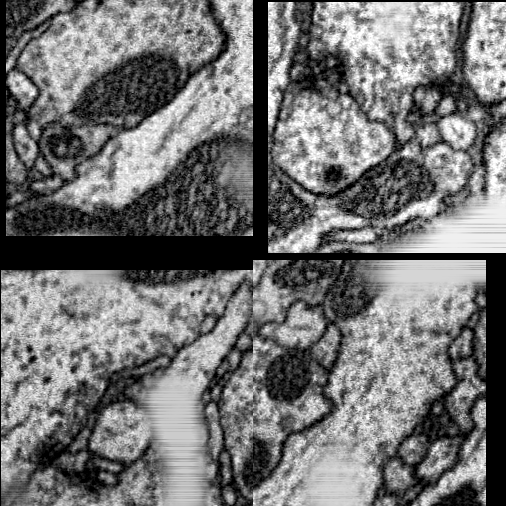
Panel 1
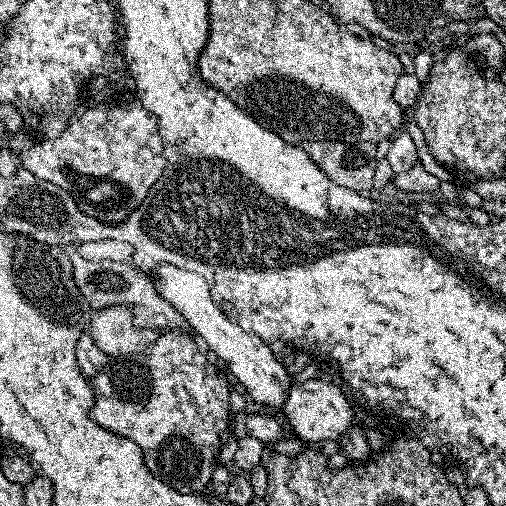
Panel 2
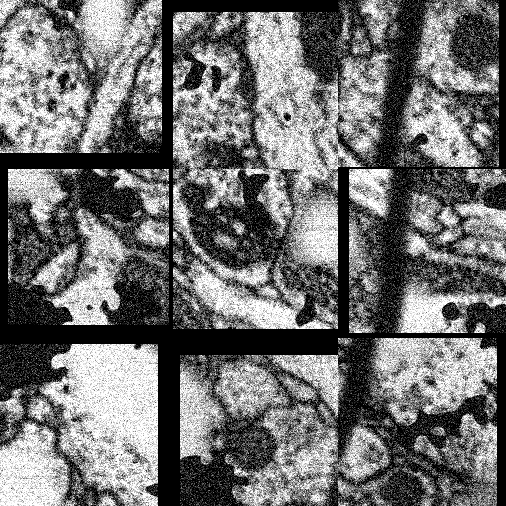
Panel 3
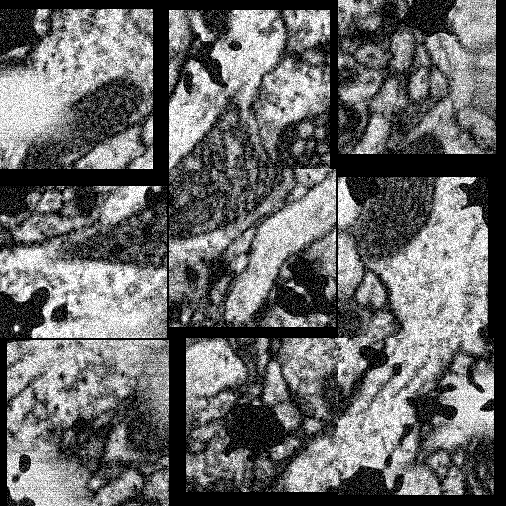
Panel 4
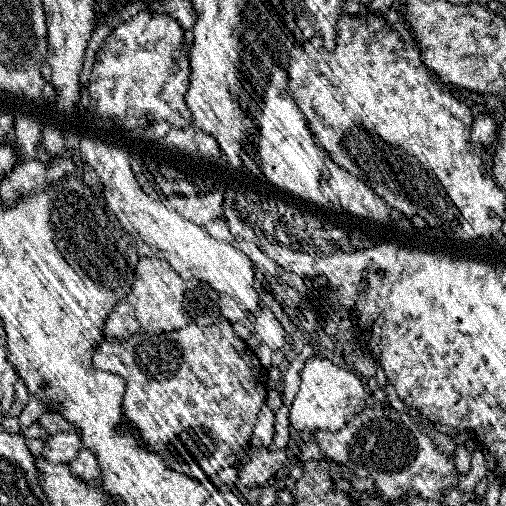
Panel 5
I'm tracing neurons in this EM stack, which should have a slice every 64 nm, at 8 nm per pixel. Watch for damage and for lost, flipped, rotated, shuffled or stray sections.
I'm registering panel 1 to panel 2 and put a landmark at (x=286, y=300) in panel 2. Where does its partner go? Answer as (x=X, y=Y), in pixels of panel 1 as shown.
(x=149, y=316)

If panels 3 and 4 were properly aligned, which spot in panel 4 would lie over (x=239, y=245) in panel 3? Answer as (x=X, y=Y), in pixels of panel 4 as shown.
(x=322, y=160)

